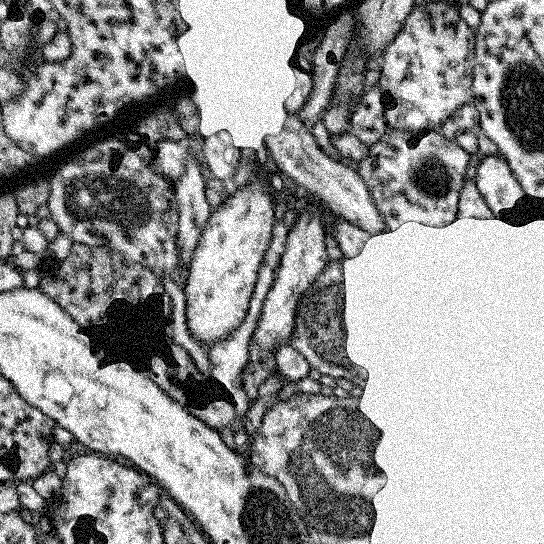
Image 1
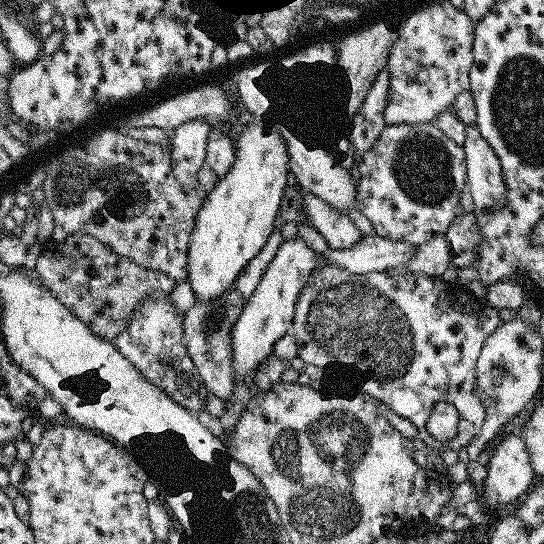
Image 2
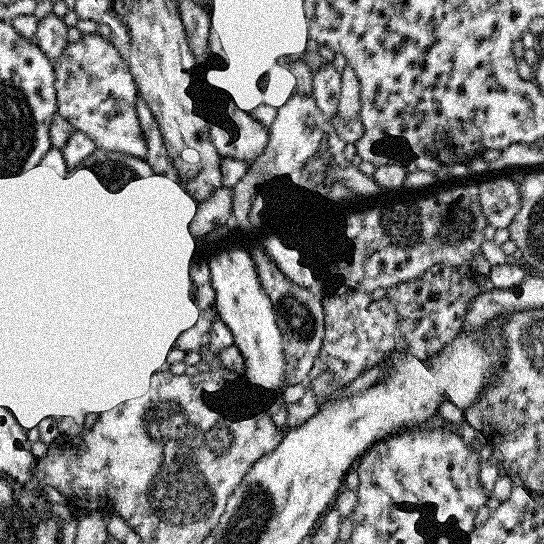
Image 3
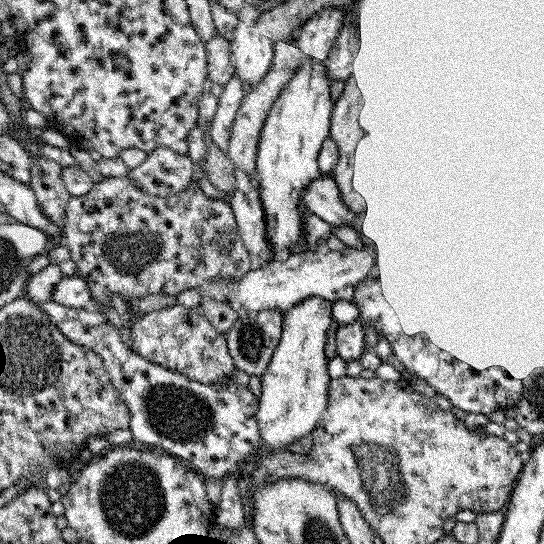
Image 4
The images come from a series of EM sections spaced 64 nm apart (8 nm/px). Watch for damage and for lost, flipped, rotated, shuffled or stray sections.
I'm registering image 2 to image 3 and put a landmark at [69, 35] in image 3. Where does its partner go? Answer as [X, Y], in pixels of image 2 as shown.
[459, 1]

